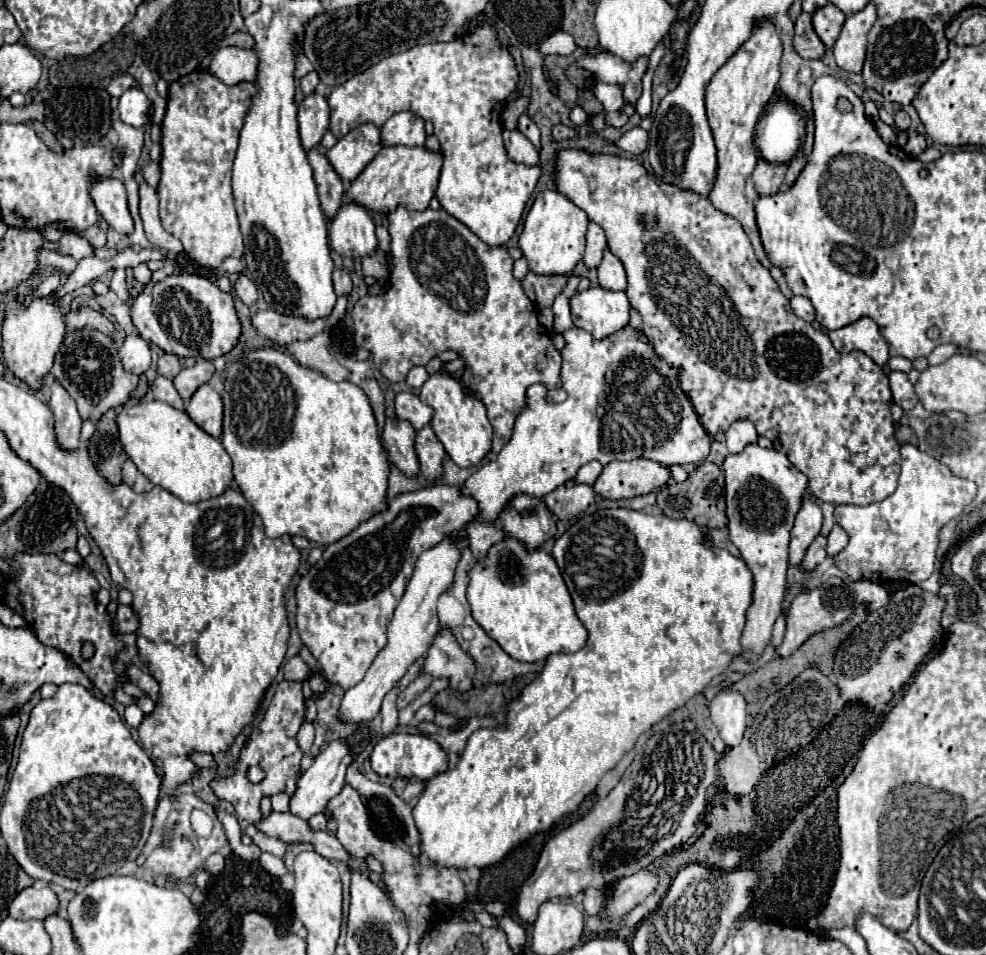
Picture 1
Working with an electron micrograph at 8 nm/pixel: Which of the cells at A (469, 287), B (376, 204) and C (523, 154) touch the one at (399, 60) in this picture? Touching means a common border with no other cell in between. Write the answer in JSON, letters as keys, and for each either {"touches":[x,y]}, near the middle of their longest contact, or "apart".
{"A":{"touches":[472,231]},"B":{"touches":[439,172]},"C":{"touches":[509,156]}}

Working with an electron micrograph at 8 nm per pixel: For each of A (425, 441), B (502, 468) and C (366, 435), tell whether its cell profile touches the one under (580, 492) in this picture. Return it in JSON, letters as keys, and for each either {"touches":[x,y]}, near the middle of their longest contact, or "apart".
{"A":"apart","B":{"touches":[552,491]},"C":"apart"}

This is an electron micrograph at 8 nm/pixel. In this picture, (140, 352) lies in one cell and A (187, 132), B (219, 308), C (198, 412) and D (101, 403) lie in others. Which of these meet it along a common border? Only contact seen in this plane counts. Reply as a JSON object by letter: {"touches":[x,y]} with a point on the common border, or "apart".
{"A":"apart","B":{"touches":[145,339]},"C":"apart","D":{"touches":[121,364]}}

